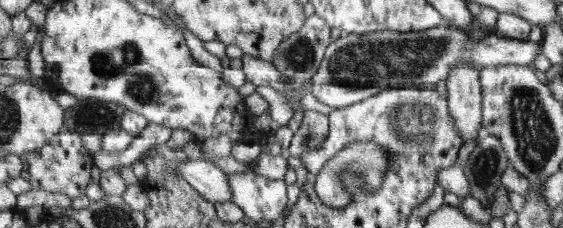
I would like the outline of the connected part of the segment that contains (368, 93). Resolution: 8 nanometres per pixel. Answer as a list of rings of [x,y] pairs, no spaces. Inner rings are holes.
[[[446,22],[425,31],[372,31],[364,34],[344,34],[326,48],[320,70],[312,76],[311,95],[331,110],[364,101],[386,90],[409,88],[422,83],[436,85],[449,78],[450,71],[462,63],[474,63],[480,70],[488,66],[528,66],[541,52],[540,44],[519,41],[494,34],[482,42],[470,40],[466,31],[450,27]]]

